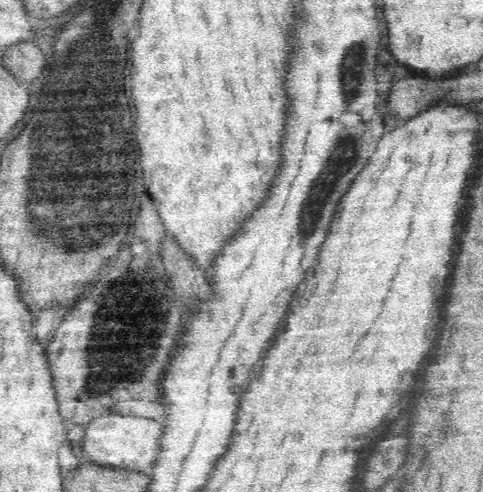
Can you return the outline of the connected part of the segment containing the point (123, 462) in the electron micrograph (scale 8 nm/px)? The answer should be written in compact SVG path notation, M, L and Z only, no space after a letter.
M110 412L89 420L84 428L82 447L88 454L88 459L129 471L150 472L150 460L154 460L154 440L158 440L162 432L161 420Z

